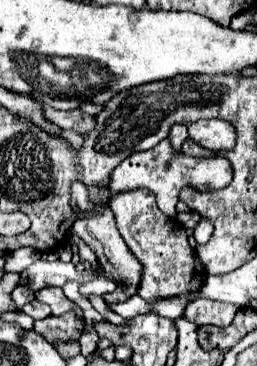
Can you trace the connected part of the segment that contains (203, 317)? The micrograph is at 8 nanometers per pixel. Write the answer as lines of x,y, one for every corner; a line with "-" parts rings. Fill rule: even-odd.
197,298
191,306
187,306
185,310
185,318
195,322
197,326
229,326
231,320
235,318
239,306
235,304
225,304
219,300
209,300
209,298

